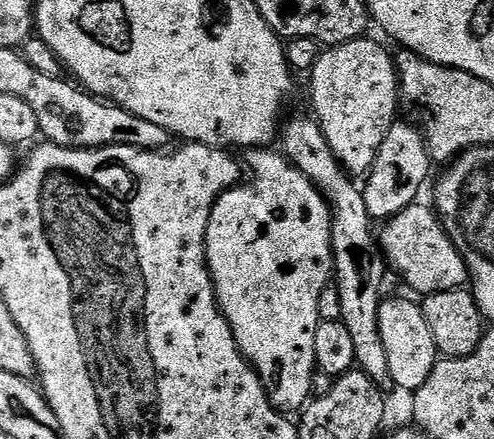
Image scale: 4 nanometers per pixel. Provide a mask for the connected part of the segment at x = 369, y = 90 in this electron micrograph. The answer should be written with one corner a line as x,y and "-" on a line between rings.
371,38
349,40
346,44
327,47
322,57
316,62
314,71
309,73
310,96
314,99
314,112
322,132
328,138
336,158
351,174
369,173
377,160
378,151
389,136
389,130
399,119
400,85
398,82
398,66
395,57
382,44

